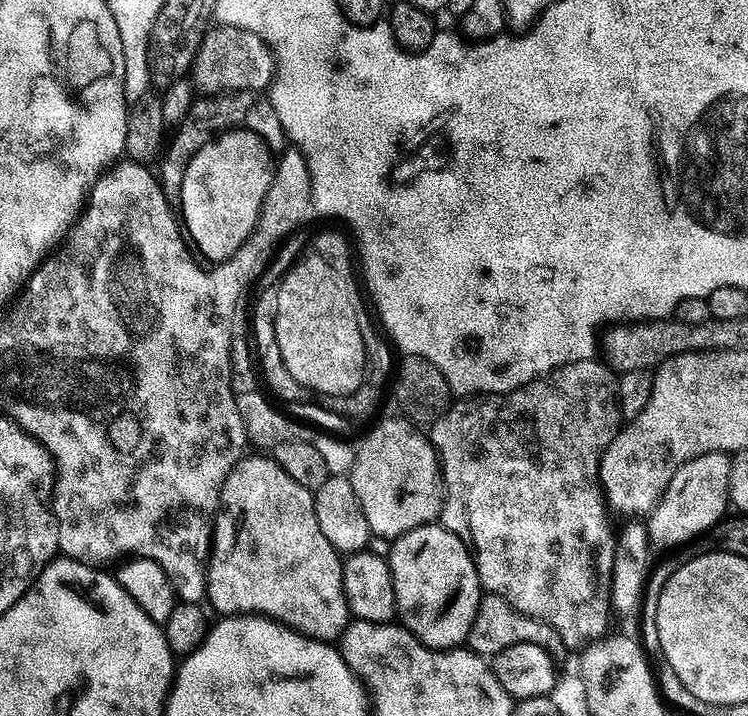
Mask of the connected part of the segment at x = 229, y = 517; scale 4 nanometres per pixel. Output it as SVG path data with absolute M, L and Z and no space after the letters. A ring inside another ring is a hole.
M248 454L241 458L230 470L220 491L220 507L212 529L208 558L207 603L212 603L224 616L267 616L312 640L339 641L350 623L346 594L342 590L344 560L318 527L313 489L298 486L271 455L256 455L260 456Z

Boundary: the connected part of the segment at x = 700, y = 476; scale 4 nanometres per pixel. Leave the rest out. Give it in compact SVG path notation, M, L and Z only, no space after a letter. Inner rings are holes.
M711 452L710 454L702 454L698 458L694 458L690 462L686 462L676 473L674 478L670 478L670 482L666 486L666 490L660 495L660 501L655 504L651 512L647 513L646 521L648 526L648 538L653 549L672 548L668 550L676 550L679 544L688 544L697 538L709 532L713 526L719 524L725 519L726 513L730 508L728 499L728 479L730 478L730 470L732 462L729 453Z

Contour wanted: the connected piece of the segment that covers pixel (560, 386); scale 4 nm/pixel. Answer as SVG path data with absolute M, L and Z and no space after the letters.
M603 359L579 360L570 362L563 368L556 368L538 380L531 380L520 388L503 394L485 394L467 402L453 403L442 418L430 426L430 439L435 448L442 469L444 485L444 506L440 509L439 519L462 543L470 546L474 553L480 587L485 593L506 598L514 610L536 620L546 622L562 634L565 649L579 649L581 646L600 639L609 631L611 604L611 572L614 565L614 552L617 533L608 521L609 505L600 484L600 459L622 427L622 417L618 403L618 376Z

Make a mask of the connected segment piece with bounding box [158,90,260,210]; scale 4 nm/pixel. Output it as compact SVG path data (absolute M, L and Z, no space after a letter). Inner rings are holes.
M236 90L223 98L197 99L179 128L171 133L172 145L168 144L163 149L158 179L166 202L173 210L178 210L182 206L182 178L186 174L186 166L190 166L190 158L194 158L194 154L198 154L198 150L202 150L202 146L206 146L206 142L210 142L214 134L225 131L229 126L240 126L248 122L260 108L259 102L252 96L255 95L251 91Z

